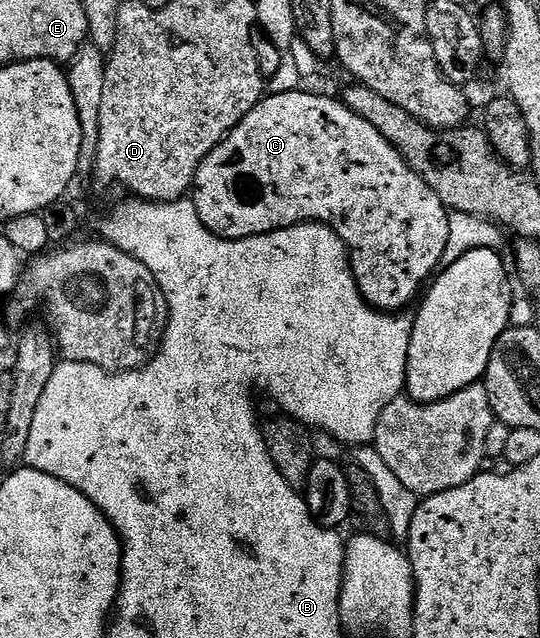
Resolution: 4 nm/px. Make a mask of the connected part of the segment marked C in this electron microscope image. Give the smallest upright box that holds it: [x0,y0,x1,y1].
[191,101,446,312]

